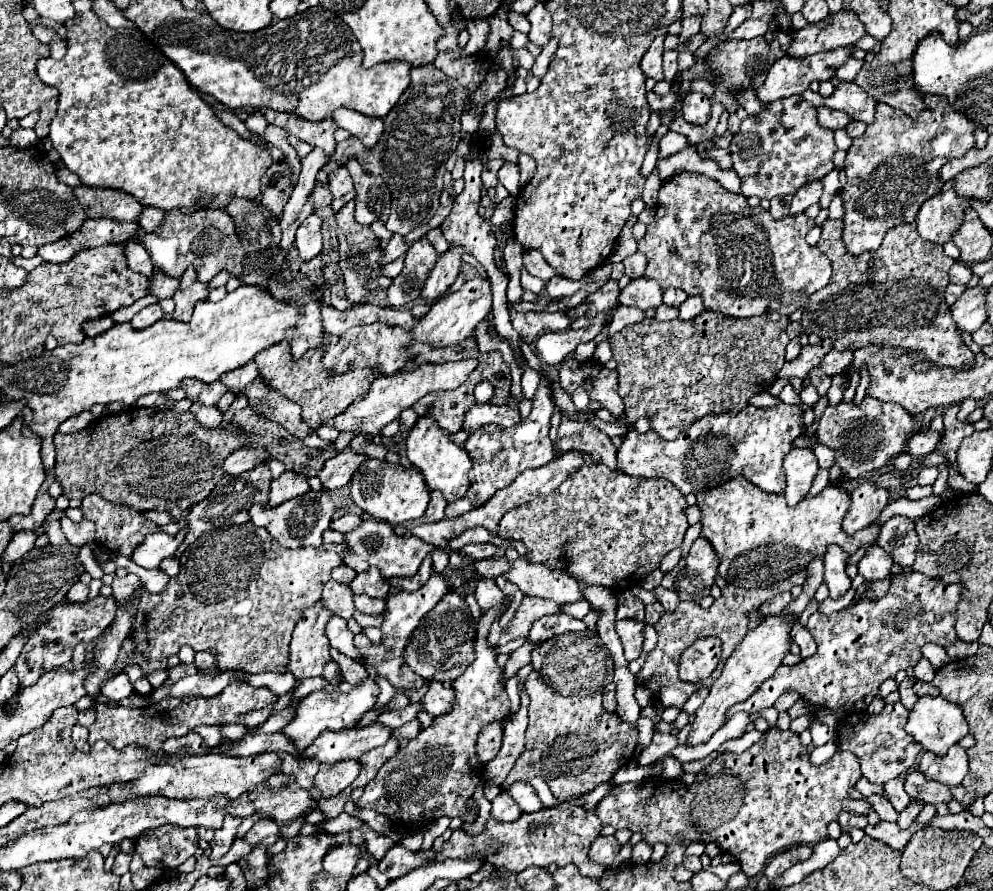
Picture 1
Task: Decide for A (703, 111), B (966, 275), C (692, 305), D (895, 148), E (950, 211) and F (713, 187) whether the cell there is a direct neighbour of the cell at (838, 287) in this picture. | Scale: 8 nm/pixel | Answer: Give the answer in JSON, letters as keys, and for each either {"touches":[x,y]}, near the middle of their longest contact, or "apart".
{"A":"apart","B":{"touches":[948,272]},"C":"apart","D":{"touches":[874,249]},"E":{"touches":[925,239]},"F":{"touches":[829,278]}}

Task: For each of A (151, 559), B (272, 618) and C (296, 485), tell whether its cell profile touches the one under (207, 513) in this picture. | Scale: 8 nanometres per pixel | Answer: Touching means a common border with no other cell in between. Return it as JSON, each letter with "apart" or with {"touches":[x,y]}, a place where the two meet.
{"A":{"touches":[181,542]},"B":{"touches":[211,530]},"C":{"touches":[269,491]}}

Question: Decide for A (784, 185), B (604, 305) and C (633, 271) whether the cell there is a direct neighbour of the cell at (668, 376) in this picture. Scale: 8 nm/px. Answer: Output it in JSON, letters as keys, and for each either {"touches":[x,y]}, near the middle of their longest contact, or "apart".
{"A":"apart","B":"apart","C":"apart"}

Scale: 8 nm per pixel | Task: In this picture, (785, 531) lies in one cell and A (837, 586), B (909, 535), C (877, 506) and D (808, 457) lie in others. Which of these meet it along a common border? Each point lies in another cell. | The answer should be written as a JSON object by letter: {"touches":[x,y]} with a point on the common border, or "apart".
{"A":{"touches":[835,545]},"B":{"touches":[878,535]},"C":{"touches":[844,519]},"D":{"touches":[790,505]}}

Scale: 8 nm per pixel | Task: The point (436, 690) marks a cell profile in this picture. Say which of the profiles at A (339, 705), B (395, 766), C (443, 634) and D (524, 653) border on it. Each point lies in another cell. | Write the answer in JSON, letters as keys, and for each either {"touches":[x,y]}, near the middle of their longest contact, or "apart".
{"A":"apart","B":{"touches":[452,705]},"C":{"touches":[436,680]},"D":"apart"}

